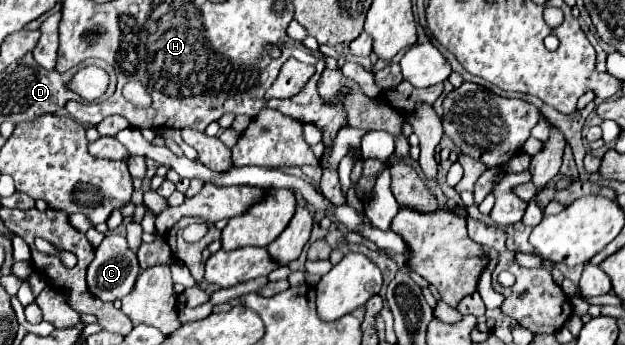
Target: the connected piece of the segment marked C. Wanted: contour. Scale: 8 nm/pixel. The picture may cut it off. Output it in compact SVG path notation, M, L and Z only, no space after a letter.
M106 234L88 266L88 288L104 302L126 296L140 274L136 254L130 252L126 238Z

